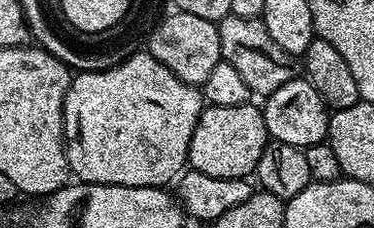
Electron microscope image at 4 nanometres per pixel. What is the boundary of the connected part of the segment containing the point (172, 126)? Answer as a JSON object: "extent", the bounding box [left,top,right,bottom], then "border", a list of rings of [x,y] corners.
{"extent":[65,49,202,184],"border":[[[145,49],[126,54],[111,69],[74,74],[65,98],[65,152],[70,172],[82,183],[172,184],[186,170],[191,133],[202,110],[202,92],[175,77]]]}

